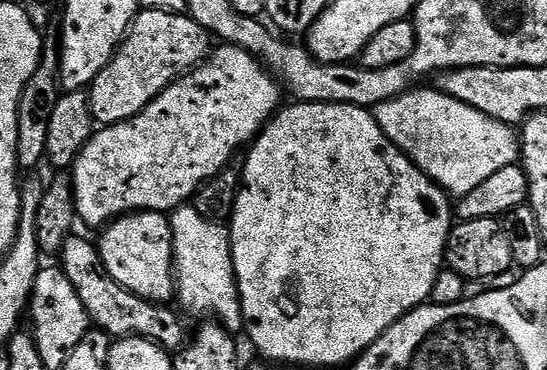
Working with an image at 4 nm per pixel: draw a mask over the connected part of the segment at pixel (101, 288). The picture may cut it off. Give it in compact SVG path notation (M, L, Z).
M77 236L67 238L62 246L60 265L68 280L72 280L72 288L76 288L76 296L80 296L80 304L84 304L91 323L111 339L140 337L156 343L167 352L183 349L188 334L182 331L182 322L170 311L171 307L144 300L116 284L116 280L112 280L112 272L104 268L104 260L93 241Z

